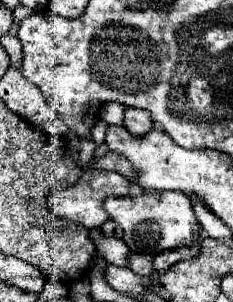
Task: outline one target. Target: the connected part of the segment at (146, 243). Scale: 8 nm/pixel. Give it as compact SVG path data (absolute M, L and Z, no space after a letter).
M135 191L133 195L105 199L103 207L109 213L109 217L123 229L123 241L127 243L127 247L133 253L141 253L141 255L157 255L157 253L167 251L167 249L185 247L185 245L189 245L193 233L201 229L197 225L197 219L195 219L195 213L191 209L191 203L183 193L145 193L145 191Z

